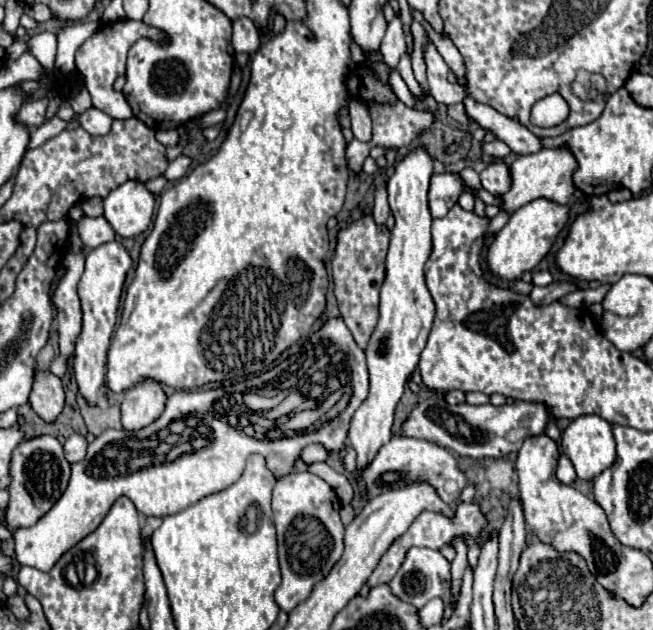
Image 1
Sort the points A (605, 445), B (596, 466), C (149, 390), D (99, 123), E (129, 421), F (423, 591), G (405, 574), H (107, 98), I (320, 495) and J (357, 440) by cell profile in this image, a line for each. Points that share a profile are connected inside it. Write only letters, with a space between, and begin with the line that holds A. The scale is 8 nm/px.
A B
C E
D
F G
H
I
J

